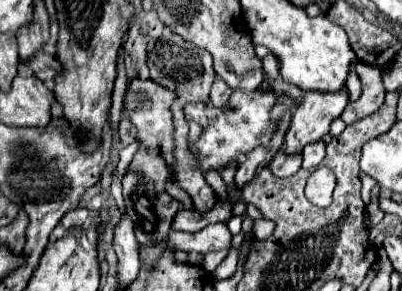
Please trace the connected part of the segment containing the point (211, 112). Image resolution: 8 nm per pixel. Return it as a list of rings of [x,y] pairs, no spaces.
[[[185,104],[183,114],[185,114],[185,120],[187,120],[187,122],[193,120],[193,122],[197,122],[201,128],[207,128],[207,124],[217,118],[219,110],[217,110],[215,106],[205,106],[205,104]]]

